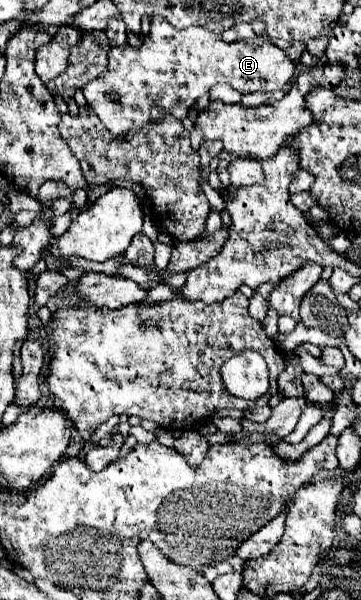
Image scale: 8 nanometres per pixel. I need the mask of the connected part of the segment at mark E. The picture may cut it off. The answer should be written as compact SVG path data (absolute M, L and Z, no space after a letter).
M153 17L151 31L143 37L143 43L139 47L131 47L129 43L125 43L123 47L111 47L105 73L101 73L97 79L87 83L83 87L83 95L87 99L87 105L103 121L103 125L113 135L123 137L129 129L135 129L139 125L149 125L151 121L159 119L163 113L181 115L181 119L185 119L193 103L201 95L209 93L209 89L217 83L227 83L243 95L255 93L255 91L285 89L293 77L293 69L295 65L291 63L285 51L281 51L279 47L259 37L251 41L241 41L241 43L225 43L221 35L215 35L203 27L189 27L185 31L177 31L165 19Z

